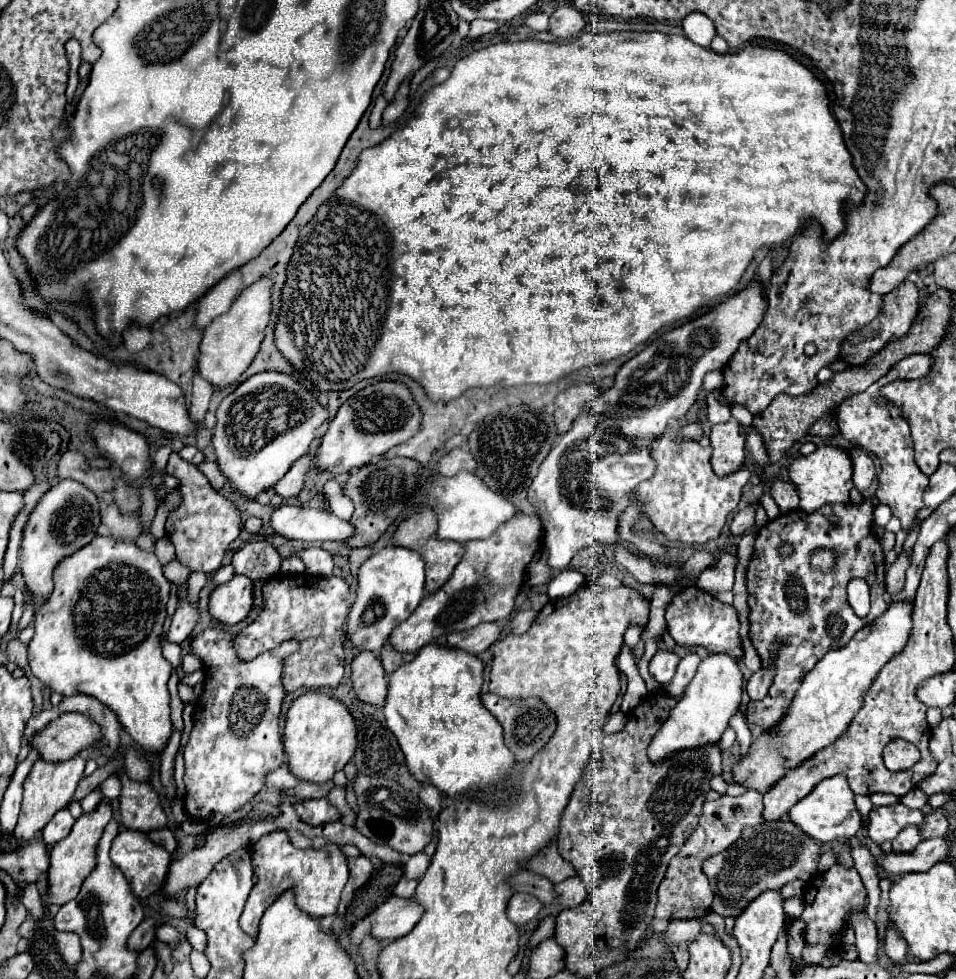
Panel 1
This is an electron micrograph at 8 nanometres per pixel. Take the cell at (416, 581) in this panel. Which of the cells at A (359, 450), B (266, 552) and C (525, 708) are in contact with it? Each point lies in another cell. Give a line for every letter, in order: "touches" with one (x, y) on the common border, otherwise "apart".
A: apart
B: apart
C: apart

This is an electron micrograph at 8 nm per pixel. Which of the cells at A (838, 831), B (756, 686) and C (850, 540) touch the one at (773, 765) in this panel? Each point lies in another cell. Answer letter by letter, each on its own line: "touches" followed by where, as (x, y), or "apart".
A: apart
B: apart
C: touches (813, 667)

